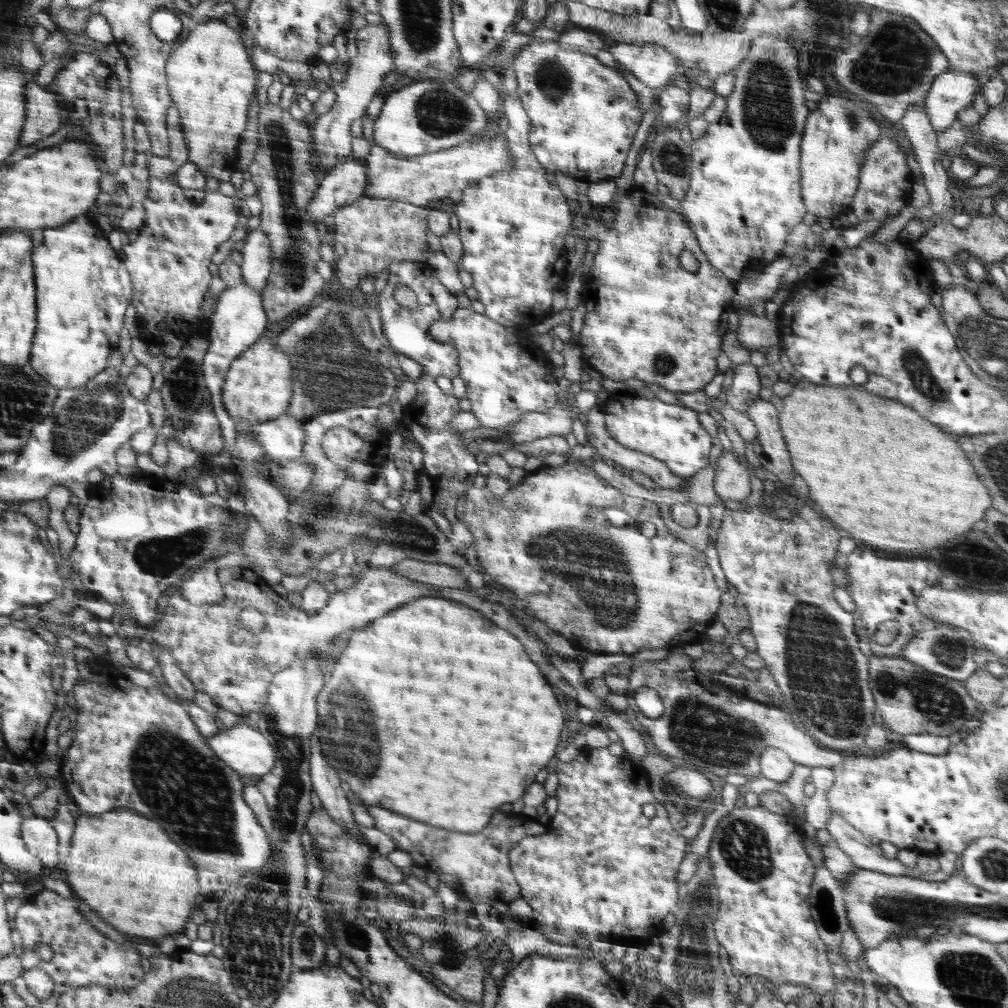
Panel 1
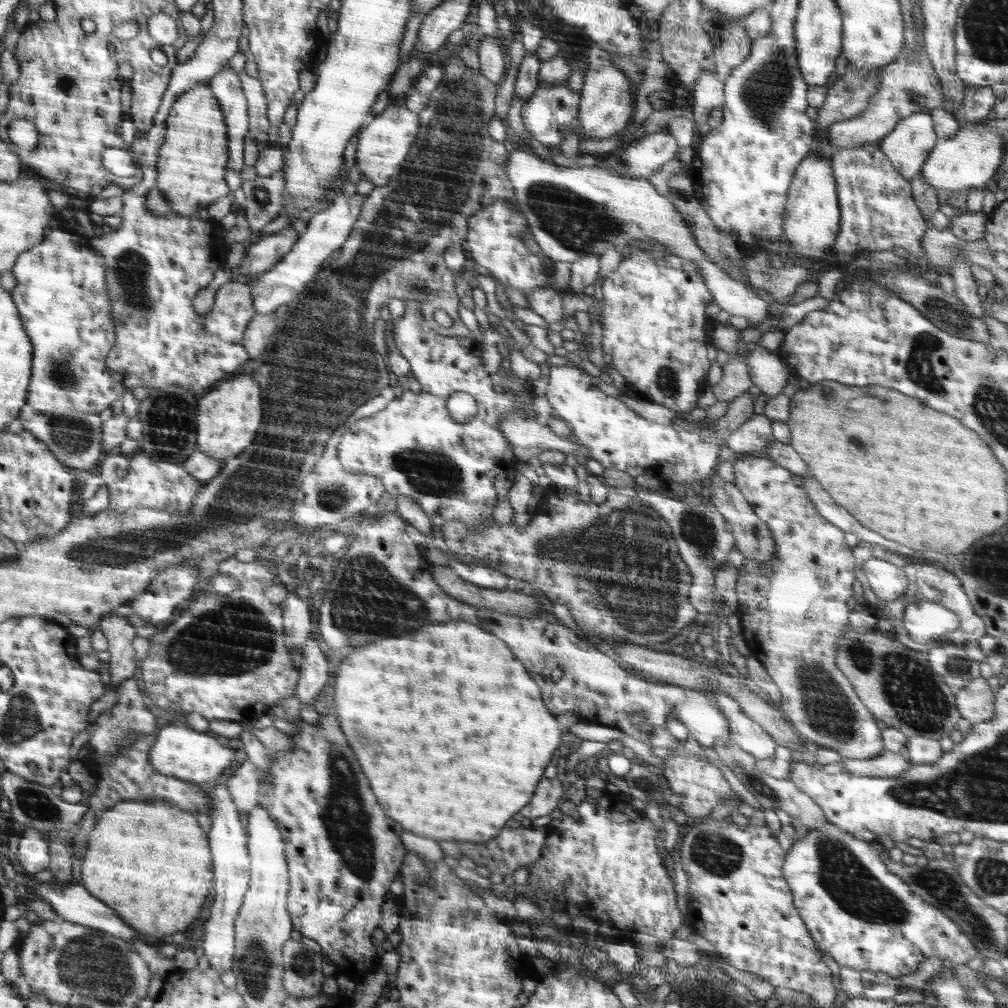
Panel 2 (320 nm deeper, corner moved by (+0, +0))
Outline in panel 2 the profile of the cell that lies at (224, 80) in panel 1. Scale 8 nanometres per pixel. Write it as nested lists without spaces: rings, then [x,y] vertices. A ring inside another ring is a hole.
[[[208,82],[193,86],[174,102],[167,126],[168,132],[159,153],[155,187],[161,188],[169,202],[171,212],[168,215],[198,215],[201,208],[208,208],[214,200],[232,192],[225,181],[228,164],[226,123]]]

